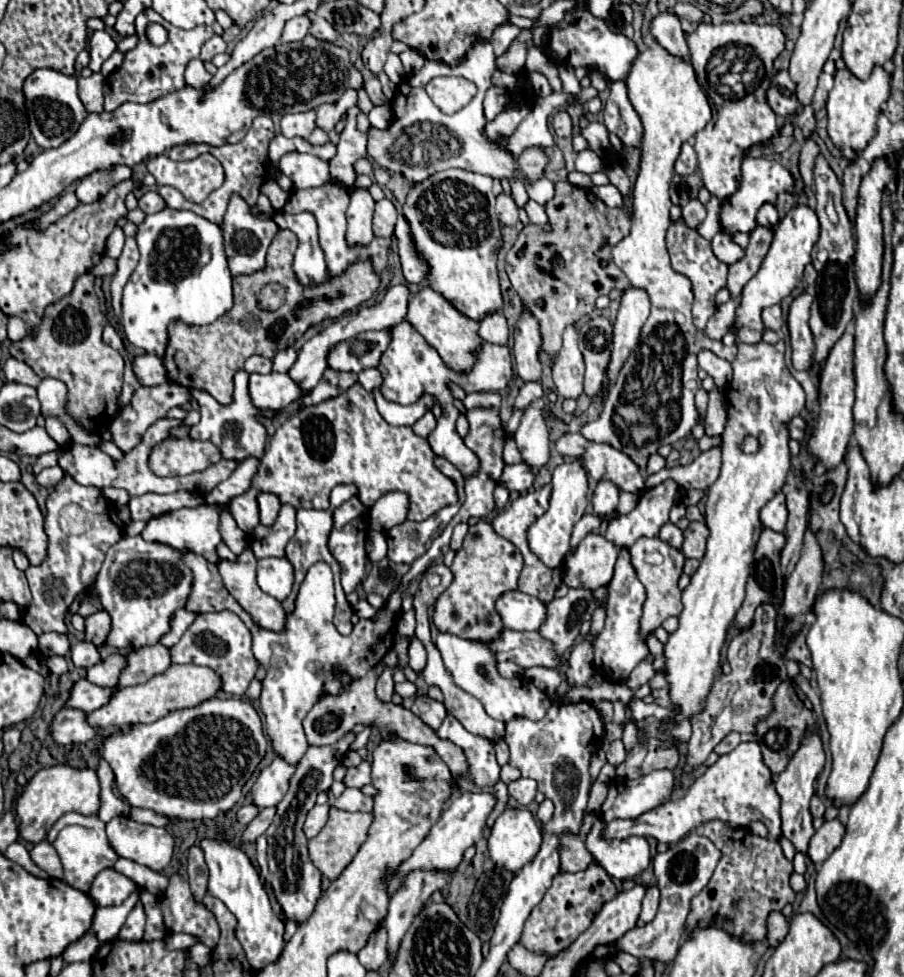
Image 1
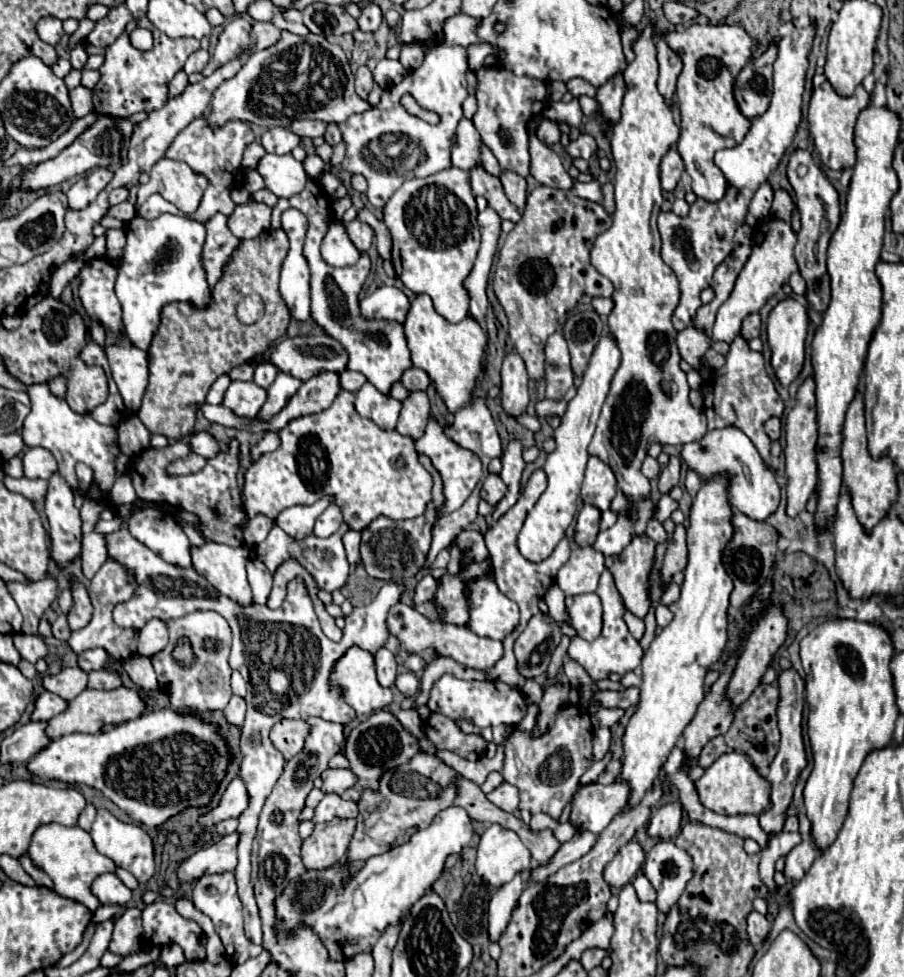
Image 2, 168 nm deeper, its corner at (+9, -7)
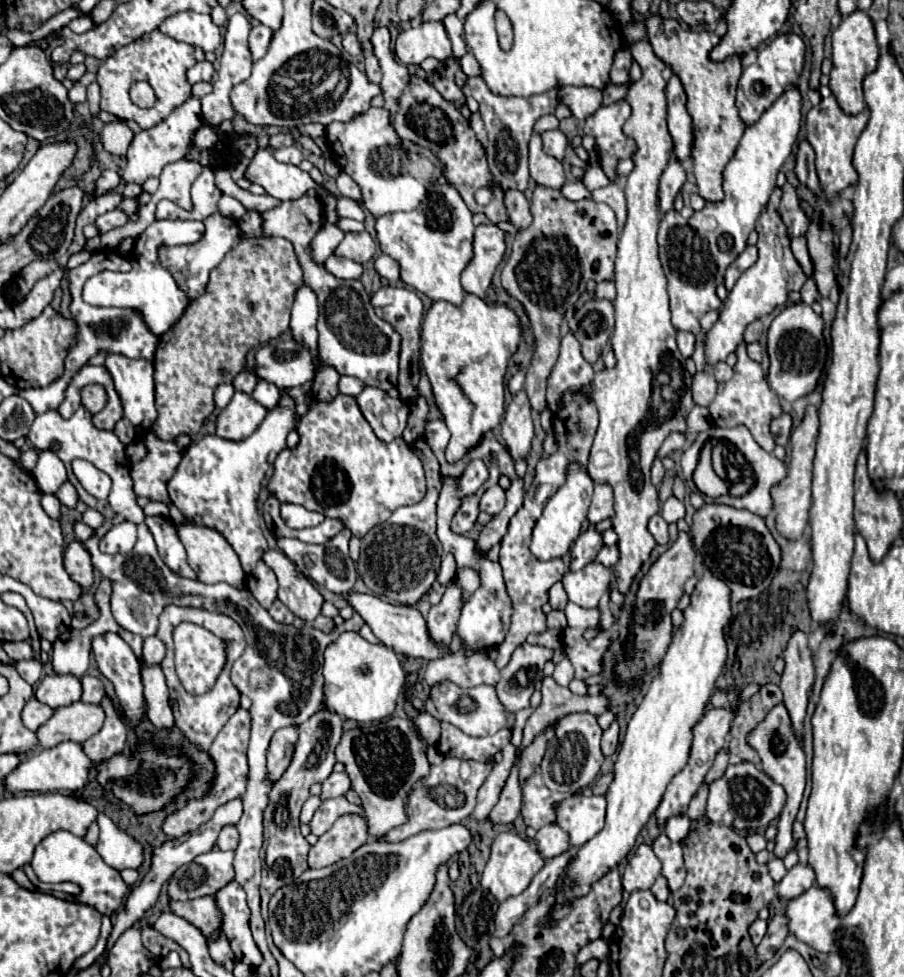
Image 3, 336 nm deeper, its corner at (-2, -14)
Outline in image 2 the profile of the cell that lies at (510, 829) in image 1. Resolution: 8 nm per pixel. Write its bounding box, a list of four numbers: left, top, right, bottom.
[476,825,532,887]

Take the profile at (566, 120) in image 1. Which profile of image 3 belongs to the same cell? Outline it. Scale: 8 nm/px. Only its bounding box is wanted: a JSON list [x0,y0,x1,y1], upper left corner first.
[541,130,567,160]

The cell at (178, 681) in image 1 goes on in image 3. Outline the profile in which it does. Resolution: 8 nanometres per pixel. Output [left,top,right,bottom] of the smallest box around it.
[37,702,105,748]

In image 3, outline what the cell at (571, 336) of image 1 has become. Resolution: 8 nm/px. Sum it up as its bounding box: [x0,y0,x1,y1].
[547,334,593,412]

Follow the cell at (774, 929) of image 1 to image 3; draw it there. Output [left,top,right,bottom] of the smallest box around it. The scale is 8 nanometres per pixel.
[749,918,767,946]

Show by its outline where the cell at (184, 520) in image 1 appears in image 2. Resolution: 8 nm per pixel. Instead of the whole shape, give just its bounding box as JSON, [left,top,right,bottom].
[130,507,190,567]

